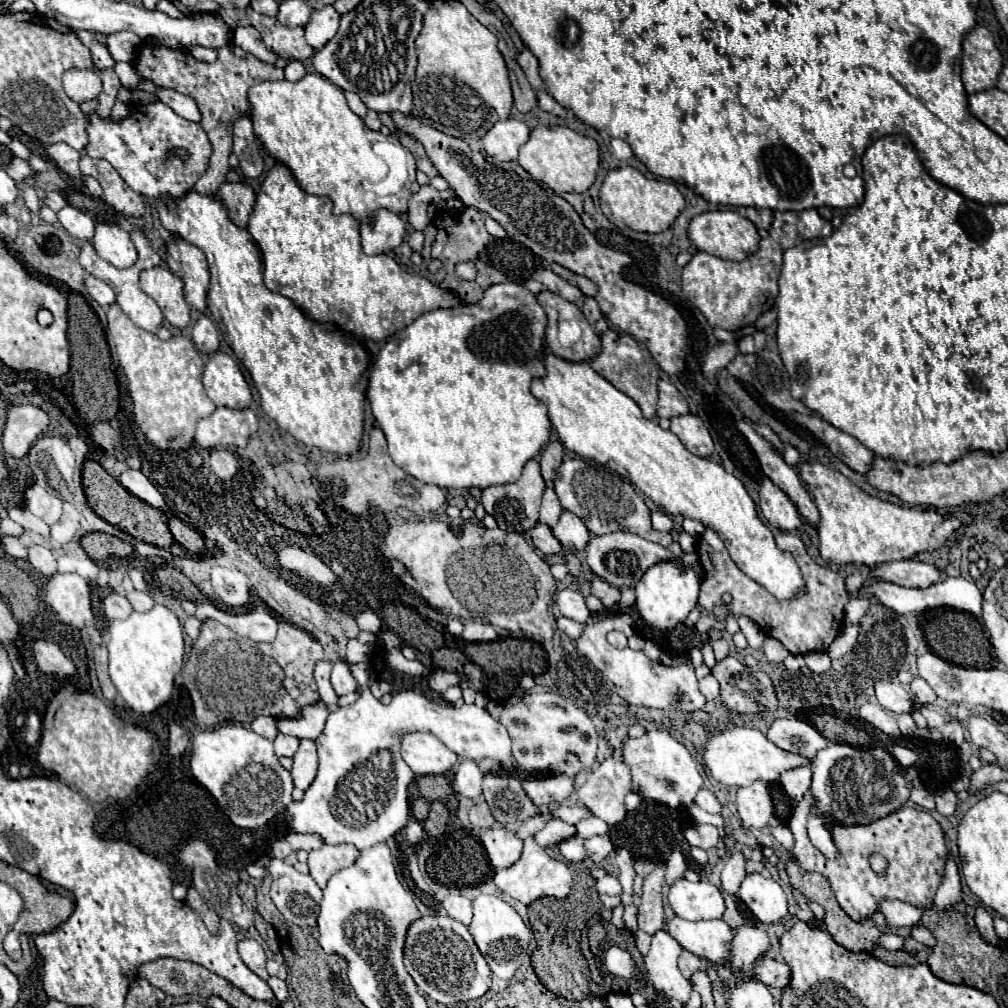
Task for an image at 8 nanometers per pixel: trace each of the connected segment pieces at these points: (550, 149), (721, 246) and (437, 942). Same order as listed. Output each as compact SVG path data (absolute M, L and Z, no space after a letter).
M537 127L529 141L519 149L519 165L535 179L549 185L555 193L585 193L597 177L599 145L567 127Z
M719 209L719 211L707 211L707 213L697 215L689 225L689 239L697 249L701 249L709 255L715 255L721 259L731 259L731 261L743 261L759 249L761 237L759 237L755 225L747 217L743 217L739 211Z
M421 917L417 919L405 941L405 967L415 979L421 993L437 1003L455 1003L477 999L491 985L491 969L479 953L469 929L451 917Z

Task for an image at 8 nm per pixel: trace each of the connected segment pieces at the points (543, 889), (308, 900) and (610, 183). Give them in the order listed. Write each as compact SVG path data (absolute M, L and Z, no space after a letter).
M527 837L519 861L507 869L499 869L493 877L493 881L503 893L511 895L513 899L521 901L523 905L529 905L531 901L535 901L539 897L557 897L557 899L565 897L569 893L569 887L571 887L569 875L571 873L561 859L549 857L547 851L533 837Z
M271 859L267 871L273 879L271 899L279 913L299 927L315 927L323 895L313 877L299 873L281 859Z
M633 167L613 169L605 175L601 187L601 211L617 227L629 227L633 231L661 233L673 225L677 215L685 207L685 199L671 181L647 179L641 171Z

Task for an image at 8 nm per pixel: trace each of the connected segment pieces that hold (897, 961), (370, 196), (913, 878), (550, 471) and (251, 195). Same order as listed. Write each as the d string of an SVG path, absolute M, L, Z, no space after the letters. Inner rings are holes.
M875 947L873 951L869 951L873 957L885 961L887 965L917 965L919 961L915 957L911 957L905 951L887 951L887 949L879 949Z
M307 73L301 81L265 81L249 89L249 101L253 105L253 129L261 139L265 151L285 167L289 167L299 187L311 195L323 195L333 201L333 213L347 213L359 223L371 223L377 209L389 209L393 213L405 213L411 199L411 183L415 181L415 159L393 135L385 137L379 131L365 127L363 119L355 115L345 101L343 89L327 81L319 73Z
M808 792L804 798L793 808L792 815L787 822L793 837L795 837L795 849L793 857L797 865L803 871L817 871L823 873L831 889L835 891L835 897L841 905L841 909L855 921L869 919L873 913L879 911L879 903L883 899L899 899L907 901L917 907L929 907L937 887L943 881L945 873L945 835L941 825L925 811L915 809L909 805L903 805L903 809L897 809L895 813L889 813L887 817L881 817L879 821L873 821L871 825L843 825L834 822L830 827L831 839L837 847L839 859L831 861L825 855L819 853L811 845L807 833L807 818L813 804L813 797ZM871 853L881 853L887 859L887 871L885 875L873 873L869 865Z
M547 443L545 449L539 455L539 465L541 465L541 475L545 481L551 481L563 461L563 445L561 443Z
M223 183L217 197L227 205L231 221L245 229L255 205L255 191L247 183Z

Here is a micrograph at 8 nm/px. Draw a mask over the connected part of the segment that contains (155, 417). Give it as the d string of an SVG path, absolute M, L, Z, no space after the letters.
M117 303L107 309L107 319L117 347L119 367L129 383L135 425L153 447L163 451L187 451L193 445L197 421L215 411L215 403L207 397L201 383L205 363L199 357L193 341L183 335L161 341L157 335L139 329Z

